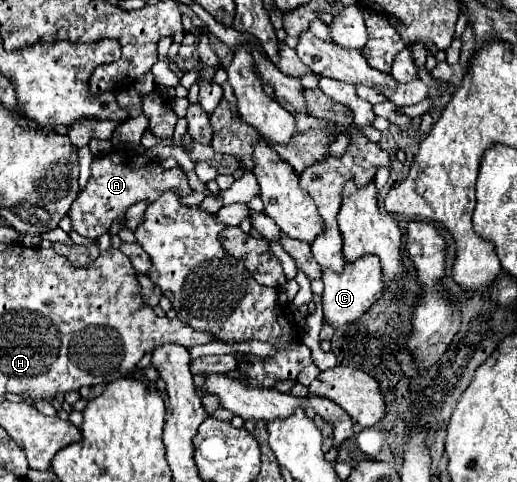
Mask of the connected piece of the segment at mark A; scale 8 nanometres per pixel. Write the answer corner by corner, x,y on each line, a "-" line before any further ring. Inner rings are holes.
108,155
95,158
91,164
91,175
87,185
80,191
76,201
72,203
72,229
88,239
98,239
100,235
108,233
112,221
126,213
126,209
138,201
156,201
166,189
176,189
180,195
192,193
188,179
180,167
164,171
156,163
146,163
142,169
132,169
132,161
126,159
124,163
112,163

